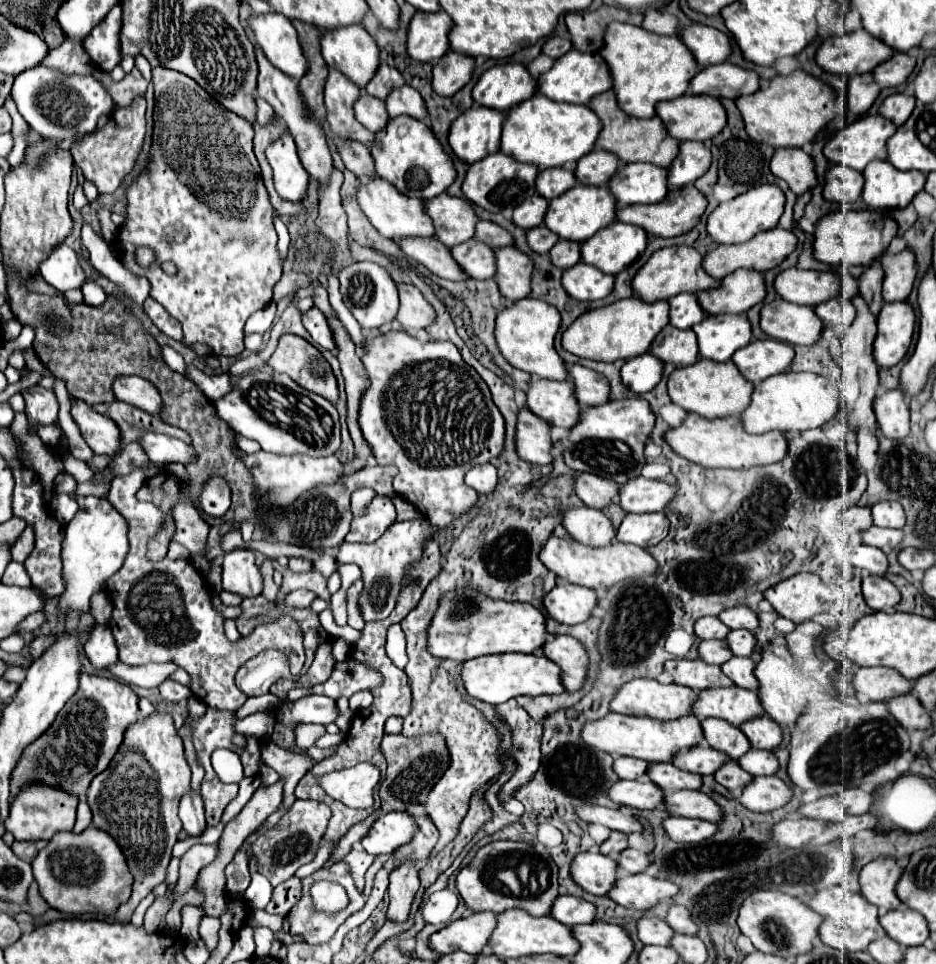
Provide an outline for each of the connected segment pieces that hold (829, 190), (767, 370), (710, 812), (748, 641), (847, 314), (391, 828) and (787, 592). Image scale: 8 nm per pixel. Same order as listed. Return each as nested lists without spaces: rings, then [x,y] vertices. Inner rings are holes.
[[[830,165],[826,171],[824,199],[838,203],[854,203],[862,193],[862,173],[846,165]]]
[[[776,339],[752,341],[732,355],[738,371],[754,385],[762,383],[770,375],[788,371],[792,359],[794,347]]]
[[[700,791],[664,793],[664,807],[670,815],[706,819],[712,823],[716,823],[716,819],[722,819],[720,807],[716,807],[716,803]]]
[[[736,629],[736,631],[730,631],[728,637],[726,637],[726,643],[730,647],[730,651],[734,655],[742,655],[742,657],[750,657],[752,651],[754,651],[754,635],[746,629]]]
[[[832,297],[820,305],[816,305],[816,313],[824,323],[832,323],[834,327],[850,327],[852,319],[856,317],[856,309],[848,299]]]
[[[394,811],[384,817],[380,817],[368,835],[362,839],[362,847],[366,853],[378,857],[378,855],[390,855],[400,845],[408,843],[414,837],[416,825],[414,819],[406,811]]]
[[[796,573],[764,591],[764,599],[778,615],[802,623],[826,613],[832,605],[832,593],[814,573]]]

